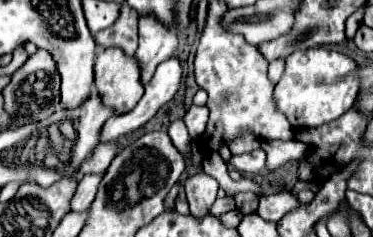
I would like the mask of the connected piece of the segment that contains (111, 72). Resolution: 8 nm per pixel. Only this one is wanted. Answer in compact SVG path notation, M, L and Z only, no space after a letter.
M116 47L98 51L94 63L94 85L102 95L104 105L116 113L126 113L136 107L144 87L140 83L140 63L136 57L124 55Z

